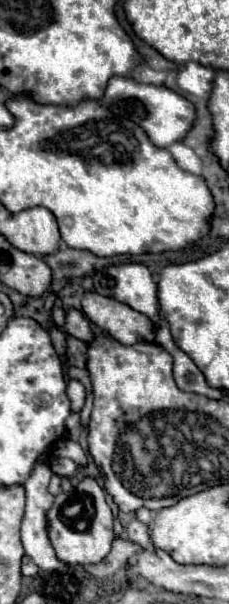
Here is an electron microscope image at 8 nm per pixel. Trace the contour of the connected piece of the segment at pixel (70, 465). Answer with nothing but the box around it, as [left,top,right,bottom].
[51,459,77,477]

